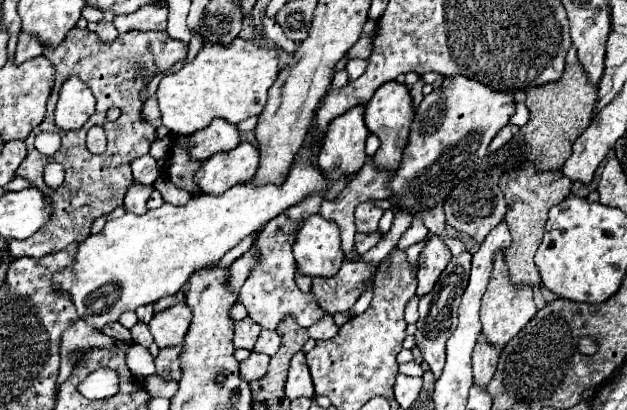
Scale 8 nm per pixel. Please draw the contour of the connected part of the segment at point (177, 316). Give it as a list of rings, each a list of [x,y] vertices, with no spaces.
[[[180,302],[162,312],[156,312],[154,318],[150,320],[148,328],[154,336],[154,342],[160,348],[166,348],[172,344],[182,344],[182,340],[188,332],[190,320],[192,320],[192,310],[188,308],[188,304]]]

